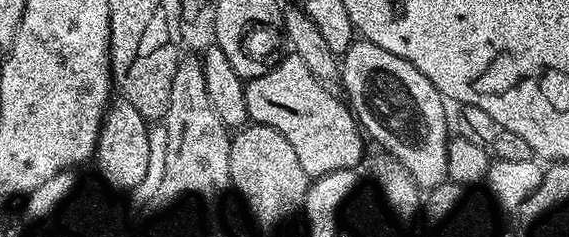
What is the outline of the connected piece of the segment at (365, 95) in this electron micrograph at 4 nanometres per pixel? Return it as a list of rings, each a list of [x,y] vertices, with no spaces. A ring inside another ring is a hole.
[[[358,38],[340,56],[339,83],[345,86],[344,98],[347,100],[362,132],[370,140],[374,139],[390,160],[396,160],[407,174],[422,189],[434,189],[446,182],[447,149],[451,138],[451,119],[445,116],[447,100],[445,96],[411,65],[411,61],[403,61],[403,57],[395,57],[395,53],[387,53],[387,49],[379,49],[370,39]]]

